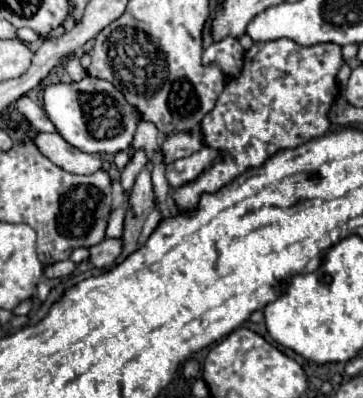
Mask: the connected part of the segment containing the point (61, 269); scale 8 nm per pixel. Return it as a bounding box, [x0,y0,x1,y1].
[45,260,75,278]

